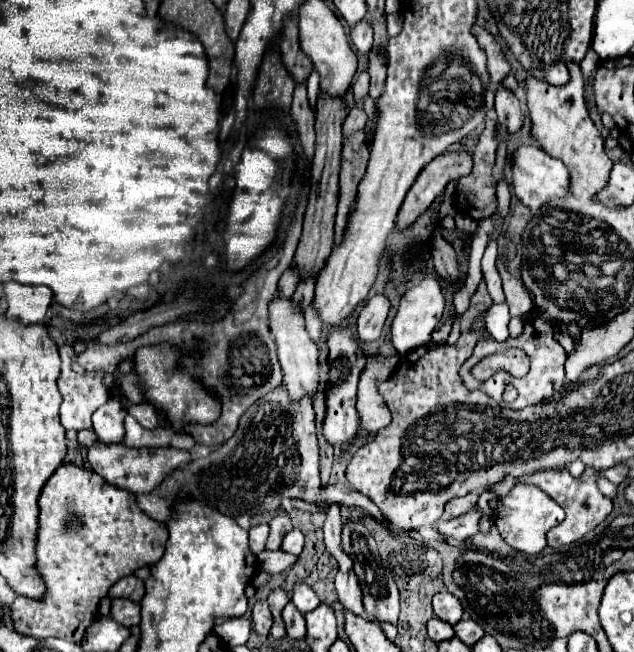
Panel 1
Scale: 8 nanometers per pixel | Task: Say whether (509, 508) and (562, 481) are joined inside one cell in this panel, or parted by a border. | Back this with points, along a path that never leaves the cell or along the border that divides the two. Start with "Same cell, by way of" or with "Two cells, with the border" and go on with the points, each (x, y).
Two cells, with the border (500, 499), (508, 496), (517, 483), (531, 484), (536, 486), (536, 488), (542, 489), (542, 492), (545, 492), (554, 502), (562, 506), (564, 512)

